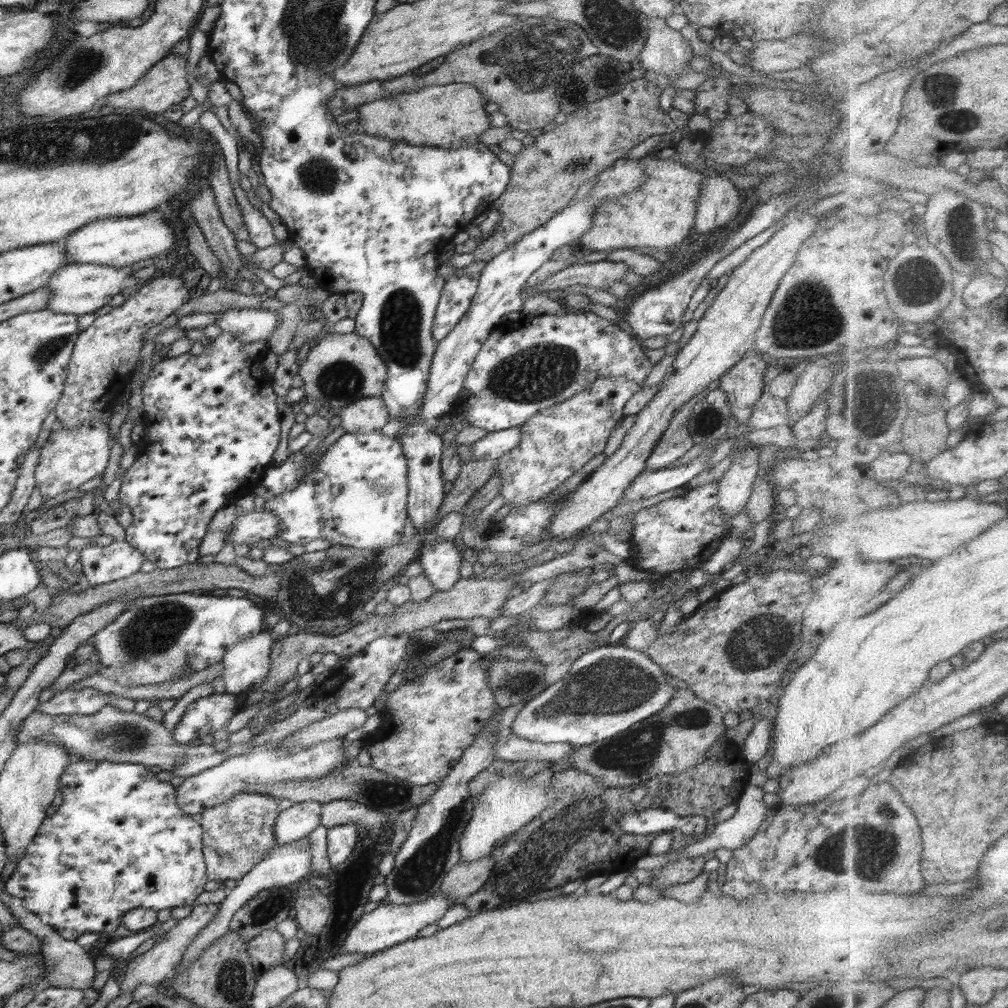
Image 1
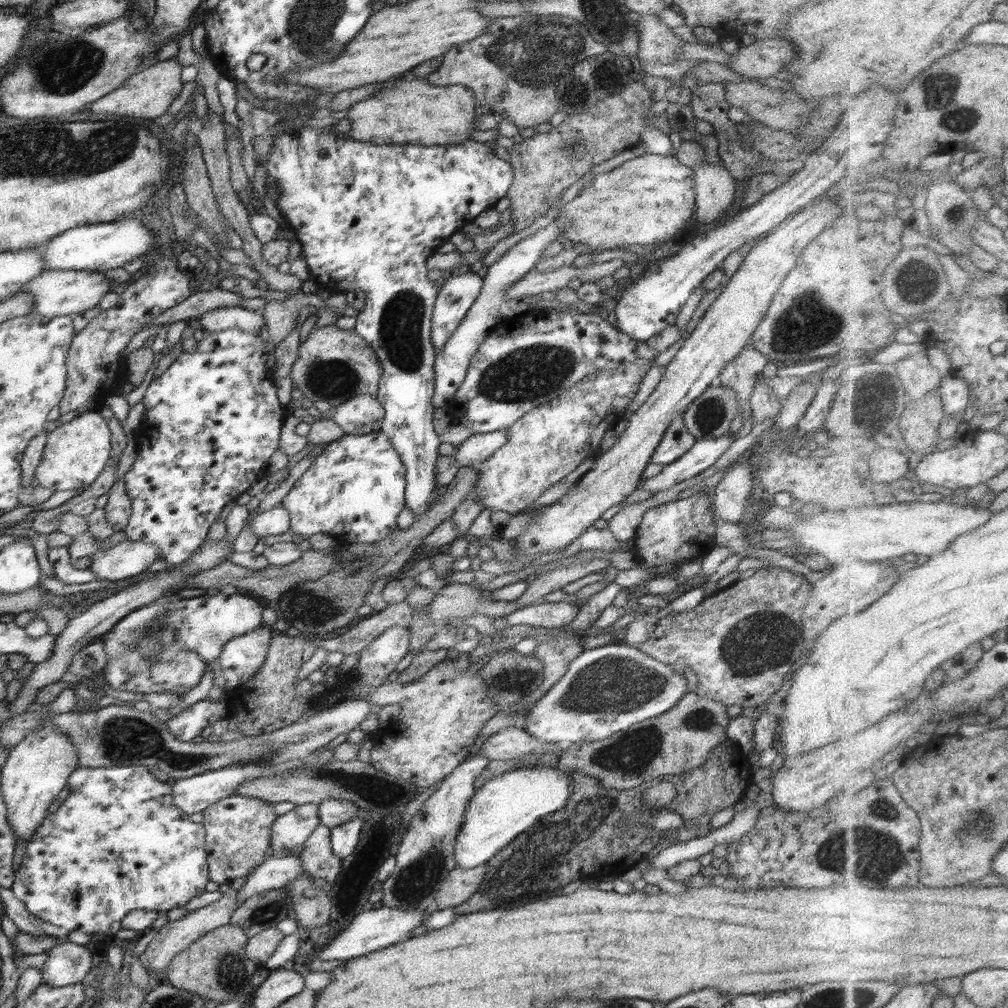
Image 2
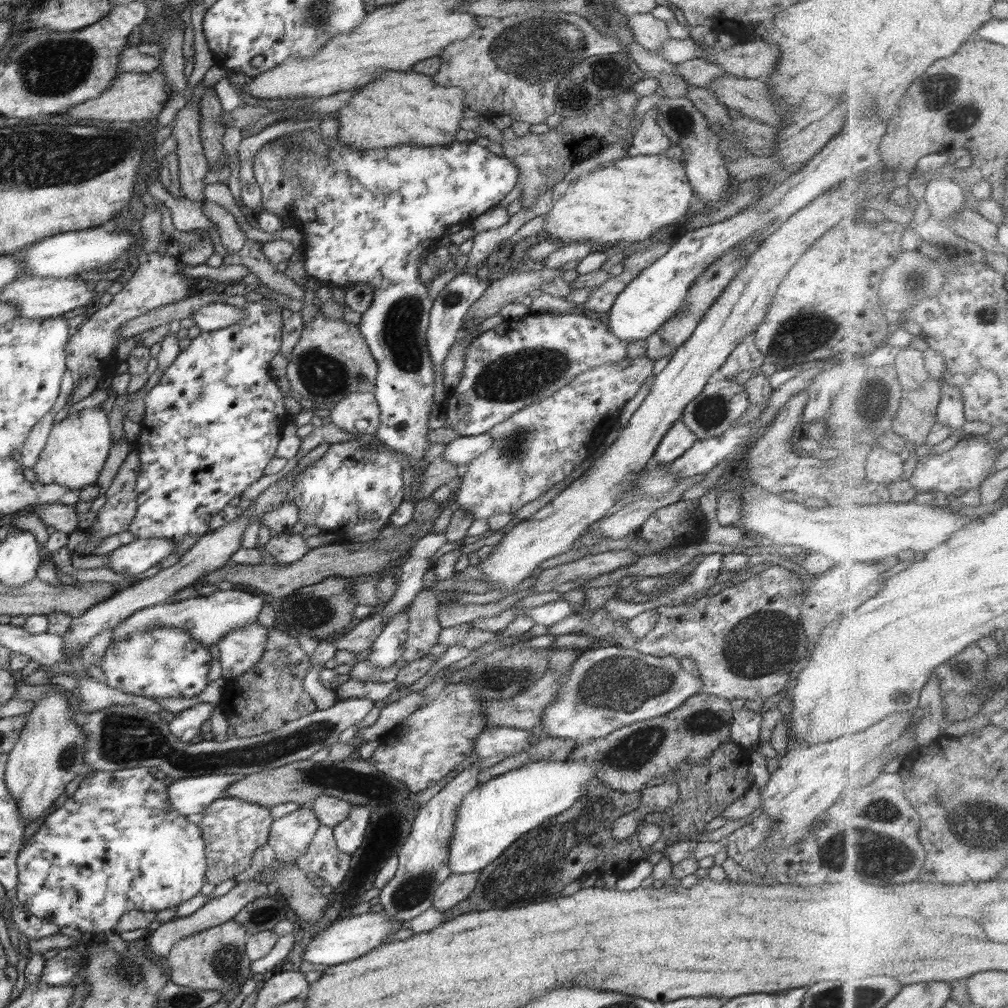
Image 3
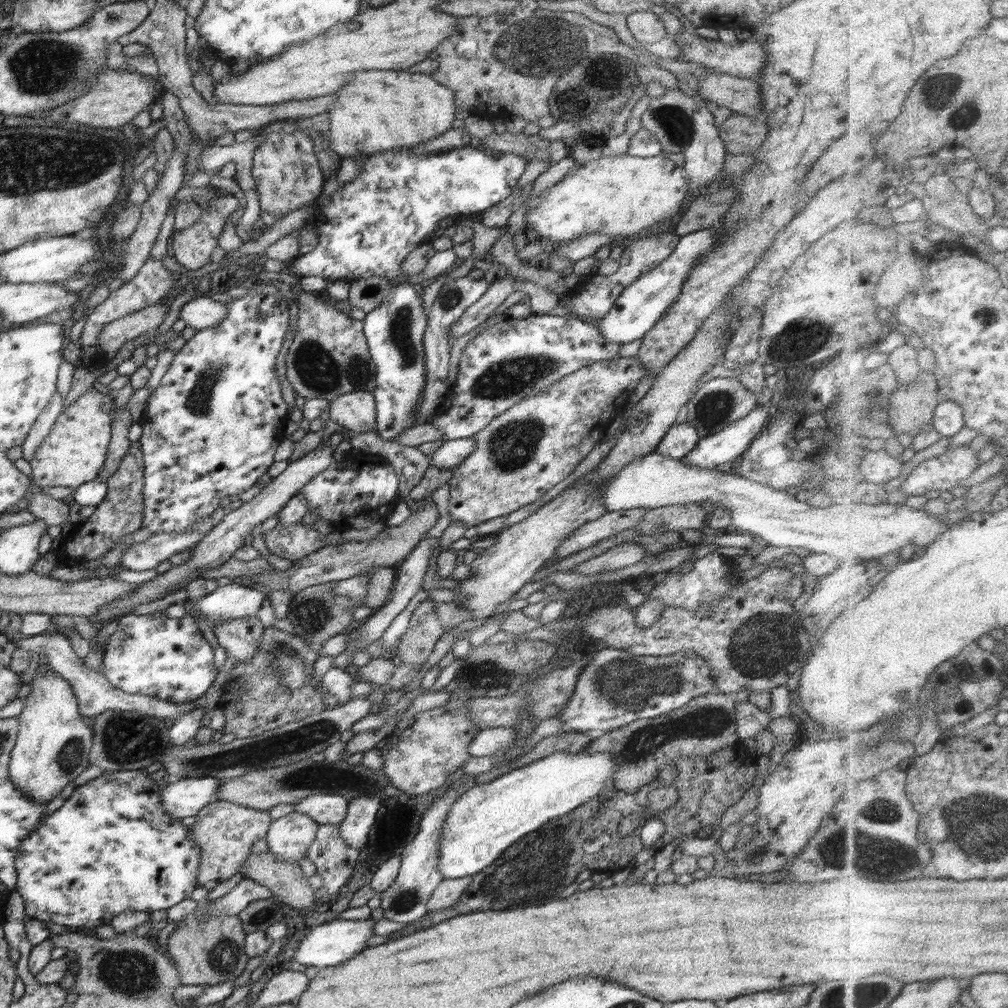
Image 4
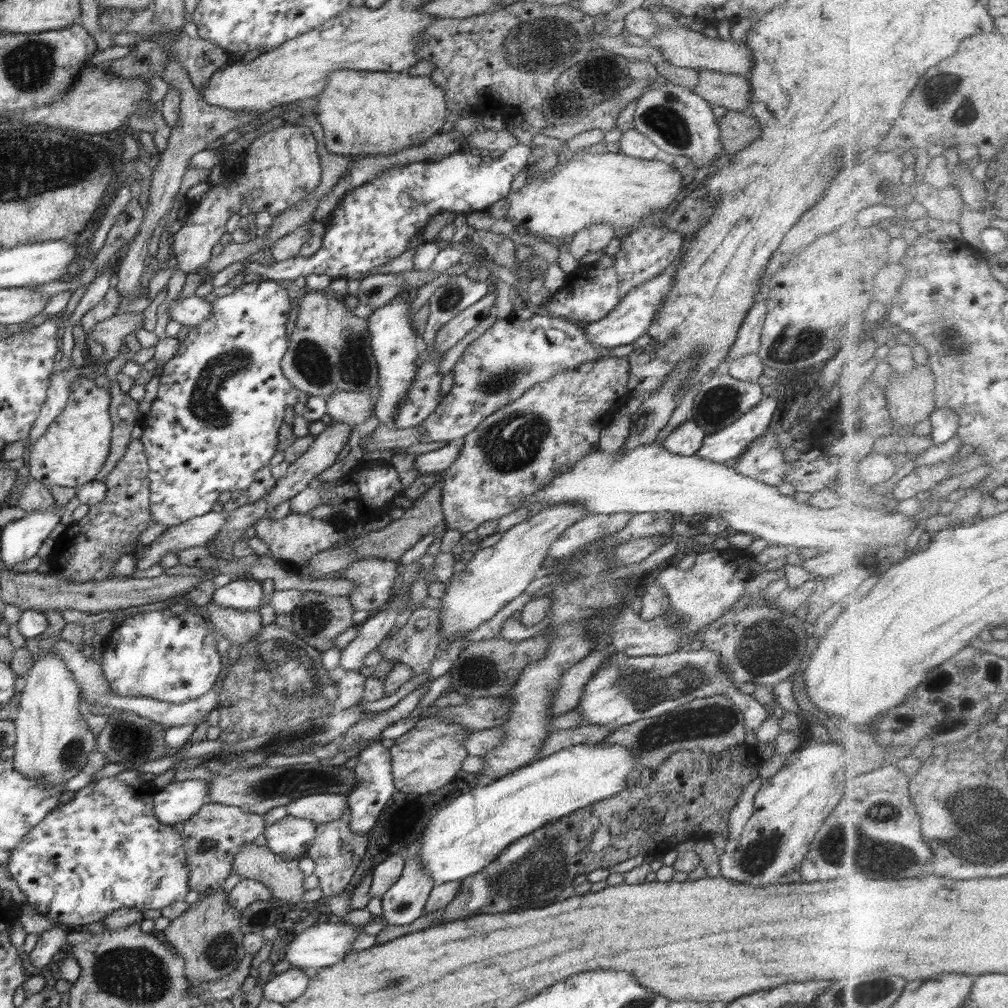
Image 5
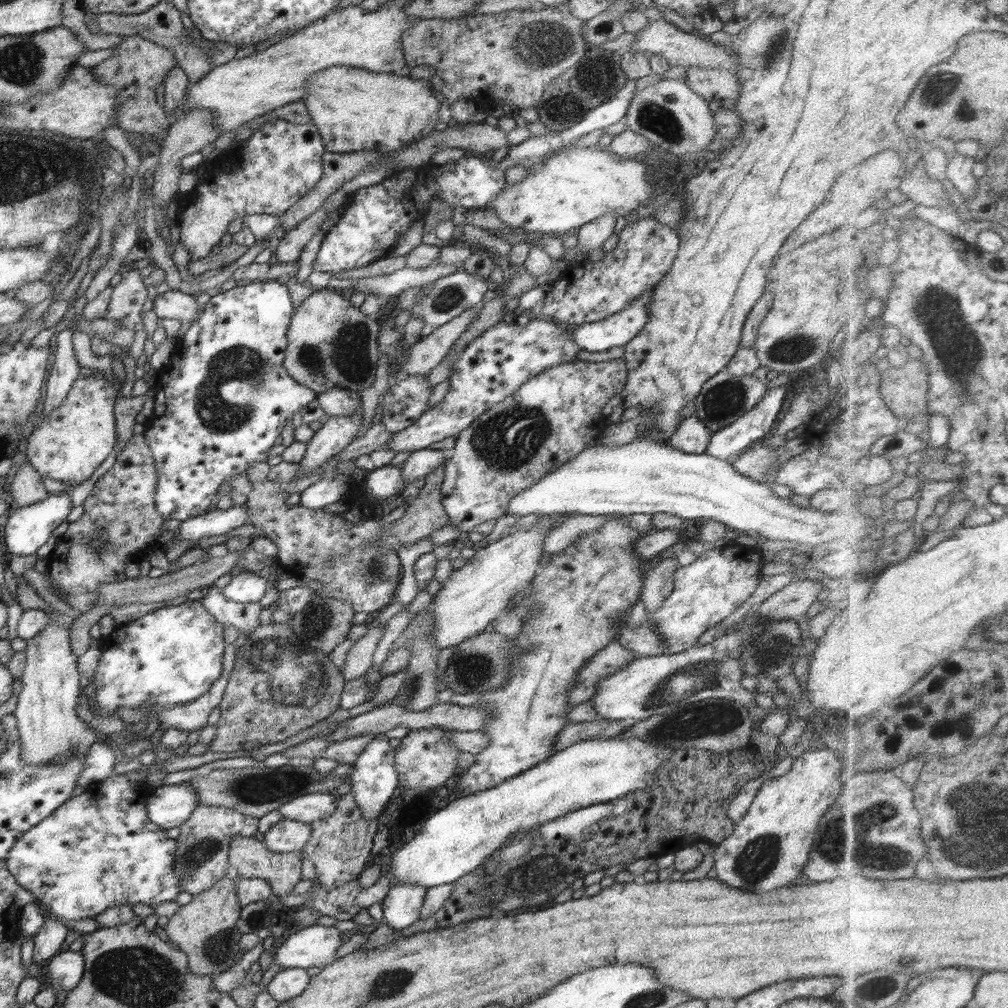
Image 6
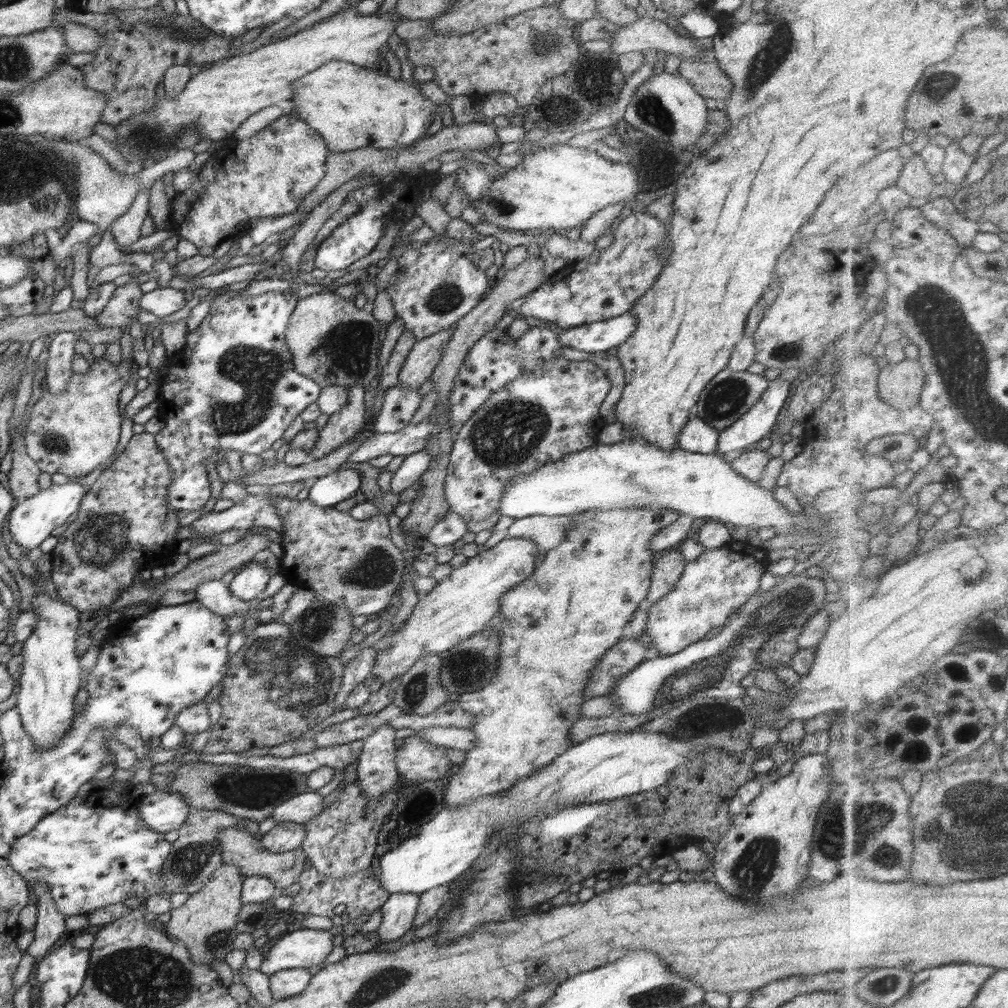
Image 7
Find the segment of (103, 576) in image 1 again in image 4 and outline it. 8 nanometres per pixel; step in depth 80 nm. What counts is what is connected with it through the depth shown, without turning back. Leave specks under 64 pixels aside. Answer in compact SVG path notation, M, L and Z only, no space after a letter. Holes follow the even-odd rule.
M211 516L197 520L193 528L182 534L160 533L126 548L120 558L123 570L144 572L157 568L160 563L175 554L194 548L211 529L210 526L213 526Z

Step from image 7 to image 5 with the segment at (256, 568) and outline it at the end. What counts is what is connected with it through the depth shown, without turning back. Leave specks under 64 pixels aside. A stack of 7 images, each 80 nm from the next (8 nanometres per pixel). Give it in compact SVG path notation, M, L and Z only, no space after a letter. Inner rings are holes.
M249 576L230 582L214 592L211 602L220 607L230 607L240 611L259 611L262 600L262 584Z

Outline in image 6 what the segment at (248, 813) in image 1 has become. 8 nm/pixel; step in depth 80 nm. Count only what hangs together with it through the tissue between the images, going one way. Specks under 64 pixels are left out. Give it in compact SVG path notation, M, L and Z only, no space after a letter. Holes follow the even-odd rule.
M198 805L188 820L180 826L180 836L176 839L178 848L175 853L174 870L179 876L179 883L184 891L192 895L200 894L212 888L219 880L232 873L228 862L228 851L232 837L254 837L258 832L258 821L256 817L248 816L246 813L214 805Z

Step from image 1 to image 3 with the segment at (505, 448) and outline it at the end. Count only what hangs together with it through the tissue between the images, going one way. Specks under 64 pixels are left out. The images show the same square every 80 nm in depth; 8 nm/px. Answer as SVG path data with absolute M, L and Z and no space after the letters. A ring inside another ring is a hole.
M490 433L478 436L459 436L456 440L446 444L444 455L440 457L444 457L444 460L462 469L486 452L493 444L494 437Z

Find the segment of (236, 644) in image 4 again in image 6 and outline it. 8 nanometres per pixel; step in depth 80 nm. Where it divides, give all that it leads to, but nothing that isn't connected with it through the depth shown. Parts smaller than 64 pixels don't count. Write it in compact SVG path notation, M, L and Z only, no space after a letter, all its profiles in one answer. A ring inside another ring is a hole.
M215 585L203 589L204 598L200 600L202 607L222 627L233 626L240 634L251 635L261 626L260 614L264 609L259 602L244 605L230 601L222 595L222 589Z

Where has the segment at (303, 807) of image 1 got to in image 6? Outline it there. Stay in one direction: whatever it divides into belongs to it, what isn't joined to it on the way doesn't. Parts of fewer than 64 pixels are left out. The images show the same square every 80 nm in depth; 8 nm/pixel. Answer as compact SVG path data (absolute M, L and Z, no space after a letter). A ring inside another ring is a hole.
M282 818L264 834L263 843L268 850L278 853L302 852L311 833L310 823Z

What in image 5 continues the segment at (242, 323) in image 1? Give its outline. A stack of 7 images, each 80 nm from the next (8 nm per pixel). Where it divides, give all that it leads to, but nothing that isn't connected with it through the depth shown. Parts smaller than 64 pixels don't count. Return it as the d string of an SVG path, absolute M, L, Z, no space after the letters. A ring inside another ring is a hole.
M197 295L184 299L178 297L173 299L168 306L168 314L172 320L188 327L202 324L211 315L211 312L213 312L212 303Z

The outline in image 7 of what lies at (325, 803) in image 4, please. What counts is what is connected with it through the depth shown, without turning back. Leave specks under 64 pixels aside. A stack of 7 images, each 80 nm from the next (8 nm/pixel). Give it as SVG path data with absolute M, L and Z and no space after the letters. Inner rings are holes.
M307 790L304 794L291 796L290 800L285 800L282 804L275 806L271 817L275 818L276 824L295 822L304 825L324 810L324 797L318 791Z

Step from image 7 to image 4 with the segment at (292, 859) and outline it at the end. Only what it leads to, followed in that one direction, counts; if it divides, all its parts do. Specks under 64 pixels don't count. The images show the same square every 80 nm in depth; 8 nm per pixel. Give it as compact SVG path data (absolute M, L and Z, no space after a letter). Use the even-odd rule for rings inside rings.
M270 851L258 855L251 853L249 859L243 862L240 873L244 878L266 886L282 902L296 910L310 908L317 902L316 889L308 883L299 863L279 861Z

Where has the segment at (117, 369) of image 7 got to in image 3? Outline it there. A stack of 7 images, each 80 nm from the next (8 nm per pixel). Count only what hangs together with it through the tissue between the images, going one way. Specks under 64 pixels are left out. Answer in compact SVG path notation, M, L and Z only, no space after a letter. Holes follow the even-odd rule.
M102 405L83 409L53 425L45 447L33 466L38 484L60 485L72 490L95 484L113 445L108 415L102 410Z

